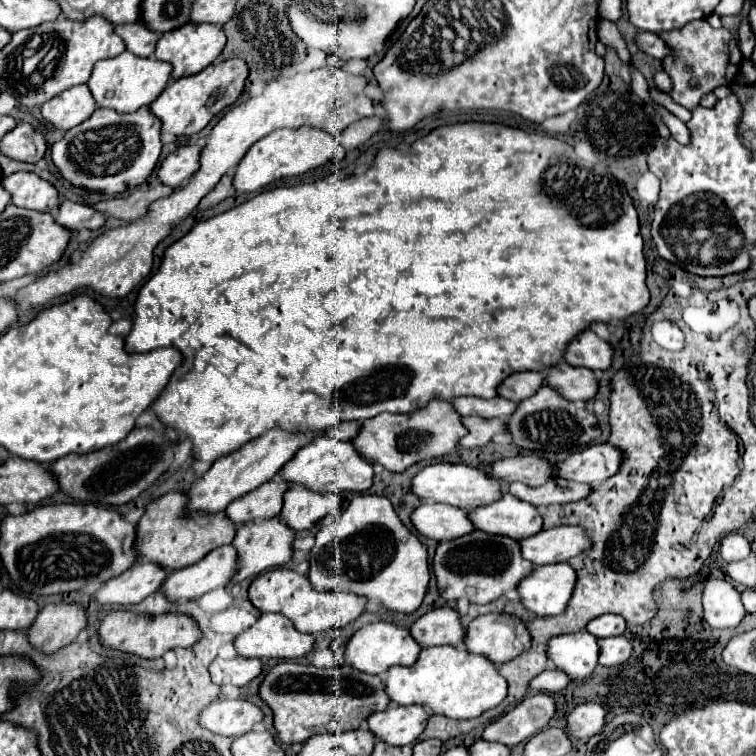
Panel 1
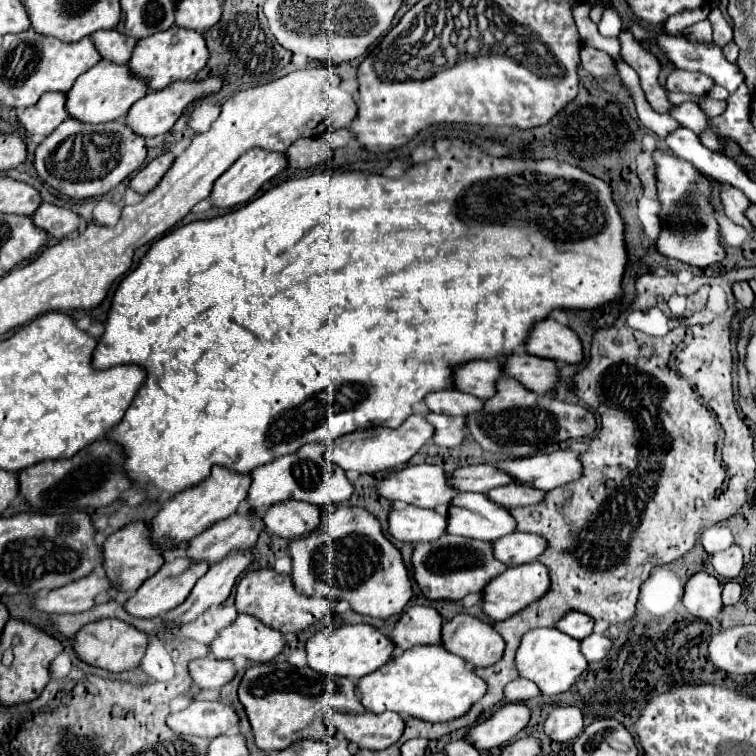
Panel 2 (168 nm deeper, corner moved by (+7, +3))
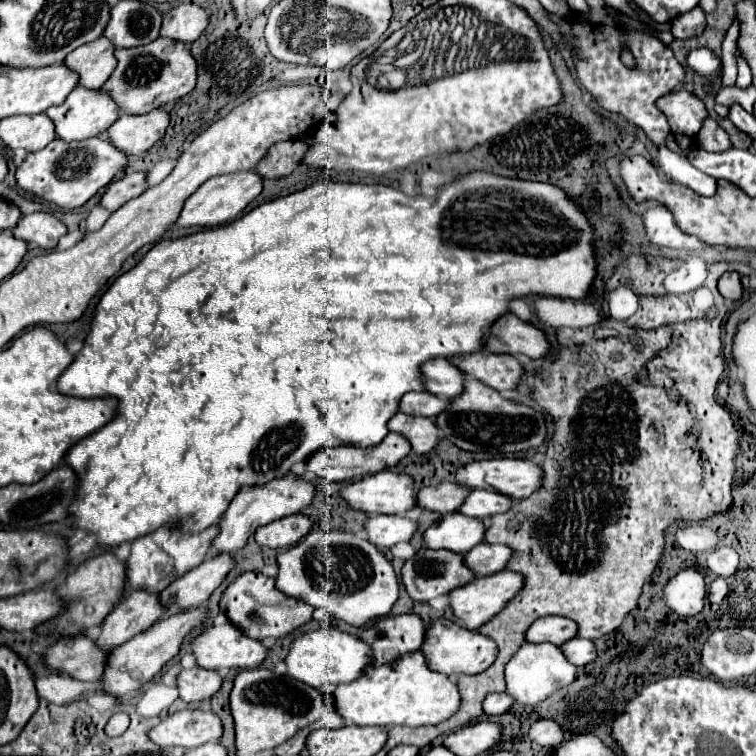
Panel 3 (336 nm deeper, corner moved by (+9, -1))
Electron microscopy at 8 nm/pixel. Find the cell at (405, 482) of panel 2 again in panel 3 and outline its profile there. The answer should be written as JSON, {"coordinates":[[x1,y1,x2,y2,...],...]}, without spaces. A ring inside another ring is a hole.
{"coordinates":[[380,471,346,485,340,495,352,509,366,513,404,515,418,507,414,479,406,473]]}

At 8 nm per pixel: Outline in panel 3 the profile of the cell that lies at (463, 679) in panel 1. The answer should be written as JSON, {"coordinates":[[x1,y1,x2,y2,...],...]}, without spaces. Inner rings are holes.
{"coordinates":[[422,651,398,657,392,663,370,667,366,673,352,683,338,685,332,693,336,711,354,725,438,725,450,719,460,709,460,689,444,673,436,673,428,667]]}

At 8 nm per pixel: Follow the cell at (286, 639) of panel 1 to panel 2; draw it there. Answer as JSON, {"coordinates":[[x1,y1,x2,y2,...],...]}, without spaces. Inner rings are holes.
{"coordinates":[[238,615,236,621,224,627,210,643,210,653,216,659,234,659,236,655,242,655,256,663,274,659,282,649,284,637,280,631,266,627,250,615]]}

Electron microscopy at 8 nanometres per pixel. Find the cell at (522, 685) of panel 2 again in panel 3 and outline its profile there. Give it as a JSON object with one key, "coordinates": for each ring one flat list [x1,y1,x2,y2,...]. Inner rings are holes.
{"coordinates":[[490,693,484,701,484,711,488,715,502,715,514,705,514,697,508,693]]}

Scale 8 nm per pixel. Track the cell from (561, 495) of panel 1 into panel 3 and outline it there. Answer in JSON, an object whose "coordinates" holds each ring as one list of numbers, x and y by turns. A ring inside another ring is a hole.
{"coordinates":[[474,489,464,505,458,509,470,517,478,517,478,519,486,519,492,517,496,513,506,513,512,507,512,499,504,497,502,493,496,491,484,491,484,489]]}

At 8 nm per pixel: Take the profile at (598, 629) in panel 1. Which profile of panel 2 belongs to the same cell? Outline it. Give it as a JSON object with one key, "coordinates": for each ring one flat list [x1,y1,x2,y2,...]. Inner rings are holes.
{"coordinates":[[572,611,572,613,566,613,566,617,562,617,556,625,554,625,558,631,574,637,574,639,584,639,592,633,592,627,594,627,594,619,584,615,584,613,578,613,578,611]]}

